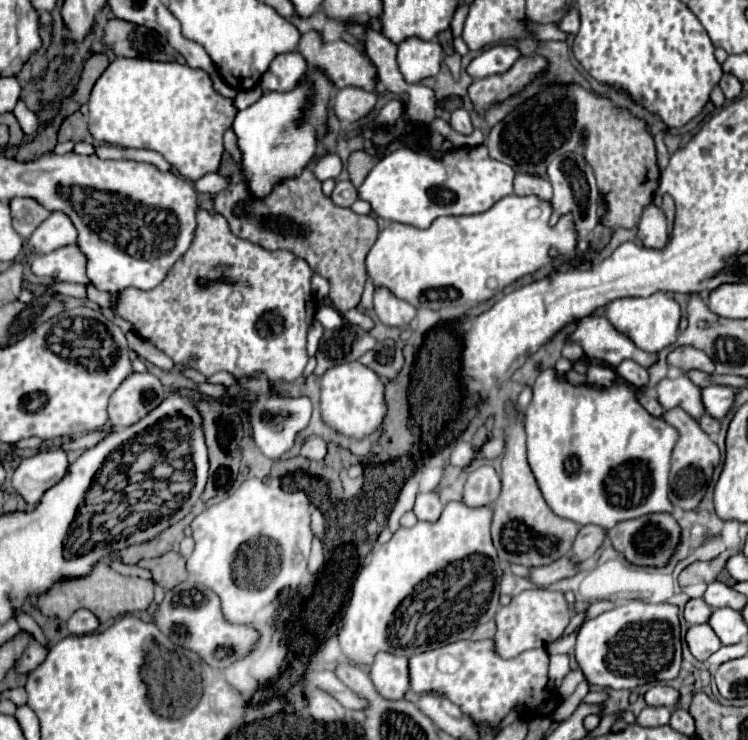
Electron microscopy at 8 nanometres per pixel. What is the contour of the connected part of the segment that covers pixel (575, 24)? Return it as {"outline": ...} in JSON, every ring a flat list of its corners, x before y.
{"outline":[[575,6,569,8,569,12,563,16,563,20,557,26,559,26,559,30,563,30,567,34,577,34,579,32,579,10]]}

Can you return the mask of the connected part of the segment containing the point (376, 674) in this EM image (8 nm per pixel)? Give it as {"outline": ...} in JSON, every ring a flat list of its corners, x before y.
{"outline":[[379,652,371,664,369,674,375,690,387,700,401,700,409,690,409,670,405,656]]}

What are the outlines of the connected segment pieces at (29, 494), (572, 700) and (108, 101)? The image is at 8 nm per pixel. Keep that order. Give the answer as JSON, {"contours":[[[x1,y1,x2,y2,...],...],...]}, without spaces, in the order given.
{"contours":[[[63,450,45,452,23,458,13,474,13,488,27,504,37,504,47,488,57,484,67,472,67,456]],[[583,680,583,682,575,688,575,692,561,702,552,717,552,722,560,723,568,719,576,710,583,698,585,698,587,692,589,692,589,684]],[[115,58,95,82,87,104,89,132,97,142,155,150,189,180,217,172,223,156,223,132,231,128,237,114,233,100,219,96,203,70,143,58]]]}

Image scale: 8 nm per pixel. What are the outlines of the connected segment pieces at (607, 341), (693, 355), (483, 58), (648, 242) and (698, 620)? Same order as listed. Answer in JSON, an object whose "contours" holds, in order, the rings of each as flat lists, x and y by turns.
{"contours":[[[597,314,591,316,583,316,579,320,575,320,575,330,567,336,567,344,579,344,585,350,587,358,597,358,603,360,607,364,611,364,613,368,619,366,619,362,623,360,635,360,641,366,651,366,657,356,637,348,627,336,623,336,621,332,615,330,615,326]],[[681,346,681,348,675,348,673,352,669,352,667,364,677,366,683,372,689,372,689,370,701,370,701,372,709,372,709,374,715,372,711,358,693,346]],[[493,46,485,52,481,52,477,58,471,60,471,64,467,66,467,74,471,78,485,78,491,74,503,74,507,72,513,62,519,58,519,50,515,46]],[[653,204,647,206,643,212,643,218,639,222,639,238,645,248,665,248,667,246,667,224,665,224,665,214,663,210,655,208]],[[691,598,683,608,683,618,687,624,703,624,711,616,711,608,701,598]]]}

